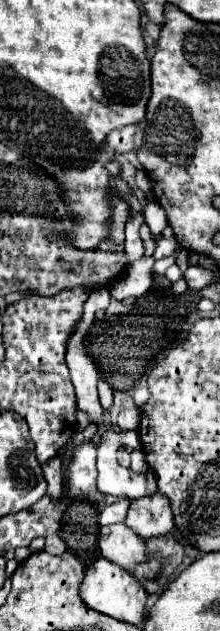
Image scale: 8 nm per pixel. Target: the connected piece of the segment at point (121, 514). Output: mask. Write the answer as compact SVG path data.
M126 498L104 506L104 510L99 513L98 524L106 526L106 524L114 524L114 522L124 522L128 506L130 506L130 502Z

